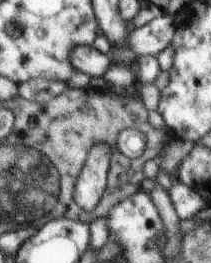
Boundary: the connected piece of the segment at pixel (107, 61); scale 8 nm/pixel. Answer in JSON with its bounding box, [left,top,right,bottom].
[70,45,113,77]

